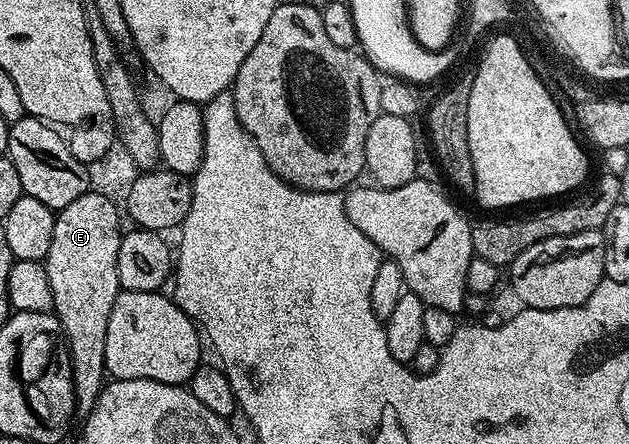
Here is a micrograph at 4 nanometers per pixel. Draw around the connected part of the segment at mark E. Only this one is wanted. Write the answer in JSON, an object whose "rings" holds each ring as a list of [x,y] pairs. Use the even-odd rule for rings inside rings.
{"rings":[[[89,190],[85,195],[76,197],[72,205],[54,216],[54,232],[52,245],[48,245],[48,253],[44,266],[48,273],[48,285],[52,285],[54,305],[53,314],[62,322],[62,334],[70,349],[70,364],[74,374],[74,401],[79,416],[89,415],[102,392],[106,374],[106,358],[104,357],[104,341],[108,337],[108,317],[112,313],[112,305],[118,292],[118,254],[124,234],[124,227],[118,224],[120,207],[115,200],[104,197],[99,191]]]}

